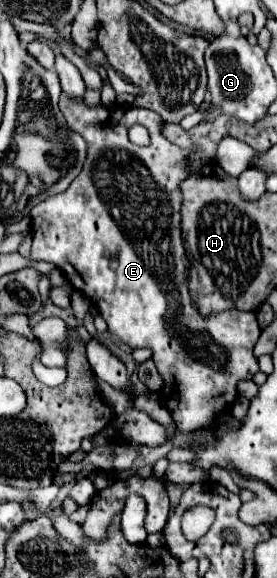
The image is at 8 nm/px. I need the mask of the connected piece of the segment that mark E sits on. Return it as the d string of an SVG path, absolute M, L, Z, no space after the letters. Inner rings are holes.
M71 95L59 97L59 109L63 111L67 125L81 133L87 141L87 159L81 175L69 185L67 191L57 193L31 209L33 245L31 261L47 261L59 267L69 283L83 291L91 303L97 305L101 317L109 325L109 333L117 335L129 347L149 347L157 359L157 369L163 377L163 403L169 409L175 425L183 433L203 429L211 419L223 415L237 399L237 381L251 379L259 365L253 357L253 347L261 335L257 317L237 309L199 315L189 295L189 261L181 239L181 191L179 183L191 175L187 157L195 155L195 149L183 151L169 143L161 133L161 115L139 107L103 105L89 107L83 99L71 99ZM141 123L151 133L149 147L137 147L129 141L127 129ZM189 361L201 361L215 365L185 365Z

